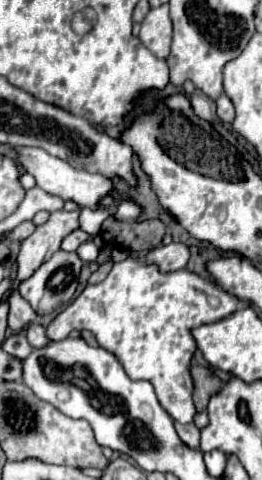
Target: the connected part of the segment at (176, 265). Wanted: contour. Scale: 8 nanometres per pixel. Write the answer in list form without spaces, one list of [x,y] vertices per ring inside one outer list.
[[[168,244],[168,246],[158,246],[150,250],[146,256],[142,256],[144,264],[154,264],[158,266],[160,272],[174,272],[186,268],[186,262],[190,258],[190,250],[184,244]]]

